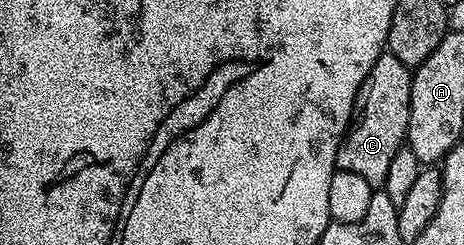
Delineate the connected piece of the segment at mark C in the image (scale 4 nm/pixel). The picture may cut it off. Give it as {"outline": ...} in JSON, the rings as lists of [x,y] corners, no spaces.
{"outline":[[[384,52],[376,60],[376,64],[372,64],[364,86],[360,113],[353,119],[345,138],[338,146],[336,167],[359,174],[368,184],[378,188],[385,183],[392,159],[396,157],[396,152],[404,149],[406,142],[412,100],[411,67],[401,63],[394,54]]]}

